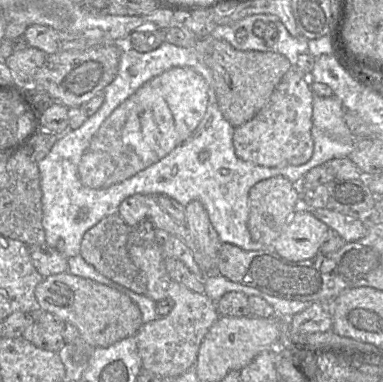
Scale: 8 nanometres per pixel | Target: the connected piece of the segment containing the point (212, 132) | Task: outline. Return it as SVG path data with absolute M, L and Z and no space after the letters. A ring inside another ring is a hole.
M164 42L163 44L161 44L158 48L156 48L153 51L150 52L146 52L146 53L140 53L135 51L134 49L130 48L129 46L126 45L126 43L123 45L123 49L121 51L121 57L120 57L120 62L119 62L119 69L118 69L118 73L115 77L115 79L108 85L105 87L105 89L103 90L103 94L104 94L104 103L102 104L102 106L99 108L99 110L92 116L88 117L87 120L85 121L85 123L83 123L82 126L80 126L79 128L72 130L72 129L68 129L65 133L63 133L60 138L55 142L55 144L52 146L50 152L39 162L37 162L38 164L38 169L39 169L39 173L40 173L40 186L41 186L41 190L42 190L42 209L43 209L43 219L42 219L42 224L45 230L45 237L46 237L46 241L45 241L45 245L49 246L49 247L55 247L58 244L59 239L62 239L64 241L64 252L63 255L65 255L67 258L69 257L75 257L77 255L79 255L80 253L80 246L81 246L81 238L84 234L84 232L91 228L92 226L94 226L95 224L97 224L100 220L102 220L104 217L112 215L112 214L117 214L118 210L119 210L119 206L120 204L128 197L136 195L136 194L142 194L142 195L151 195L151 196L157 196L157 195L166 195L174 200L176 200L177 202L179 202L180 204L182 204L183 206L186 206L189 202L193 201L193 200L197 200L199 202L202 203L202 205L204 206L204 208L206 209L210 222L212 223L214 229L216 230L220 240L222 243L229 243L232 245L235 245L239 248L241 248L242 250L245 251L256 251L256 250L262 250L262 249L269 249L270 247L265 246L261 243L255 242L251 235L250 232L248 230L248 218L249 218L249 193L251 188L258 183L259 181L268 179L270 177L273 176L277 176L277 175L281 175L285 178L287 178L291 183L293 184L297 184L300 185L302 182L303 177L305 176L305 174L312 168L320 166L322 164L324 164L325 162L334 159L334 158L342 158L342 157L348 157L350 155L350 153L356 148L357 146L357 142L360 139L366 139L366 138L357 138L355 137L354 134L352 134L352 132L350 131L350 129L348 128L345 120L344 120L344 116L343 116L343 105L341 103L341 101L339 100L339 98L337 98L335 95L331 96L331 97L319 97L317 95L315 95L313 93L313 113L312 113L312 129L311 129L311 135L312 135L312 139L313 139L313 144L314 144L314 149L313 149L313 154L311 156L311 158L309 159L309 161L307 161L306 163L299 165L299 166L284 166L284 167L265 167L265 166L260 166L260 165L256 165L253 164L251 162L245 161L241 158L239 158L236 153L235 153L235 148L233 145L233 135L234 135L234 131L235 131L235 127L232 126L223 116L219 105L218 105L218 101L217 101L217 97L215 94L215 89L214 89L214 80L212 77L212 73L210 72L210 70L198 59L198 57L196 56L196 54L185 47L180 47L180 46L176 46L173 45L171 43L167 43Z

